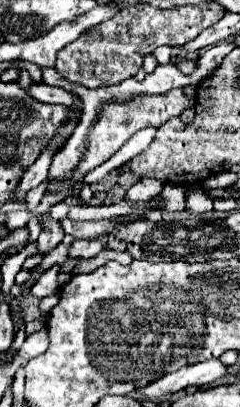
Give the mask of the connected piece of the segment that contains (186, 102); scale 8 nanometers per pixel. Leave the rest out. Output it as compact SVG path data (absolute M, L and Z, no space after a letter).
M177 88L167 92L167 94L139 94L131 100L125 102L105 102L99 110L97 120L91 124L89 134L87 134L87 150L81 158L81 162L77 164L77 168L73 170L73 174L65 180L53 180L47 184L47 192L59 192L59 190L67 190L69 186L73 186L79 178L83 178L89 170L93 170L95 166L103 164L105 160L109 160L137 130L145 128L145 126L161 126L165 124L169 118L179 116L185 108L195 104L195 97L187 98L183 94L182 88Z

